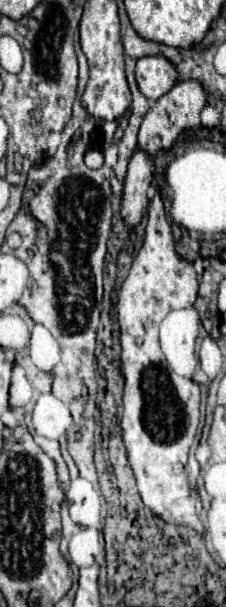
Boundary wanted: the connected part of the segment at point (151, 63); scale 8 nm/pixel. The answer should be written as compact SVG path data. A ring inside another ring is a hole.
M147 55L137 61L135 77L141 93L155 101L177 83L177 69L161 55Z

